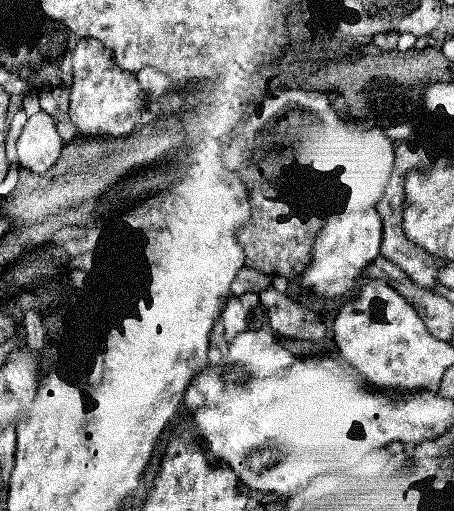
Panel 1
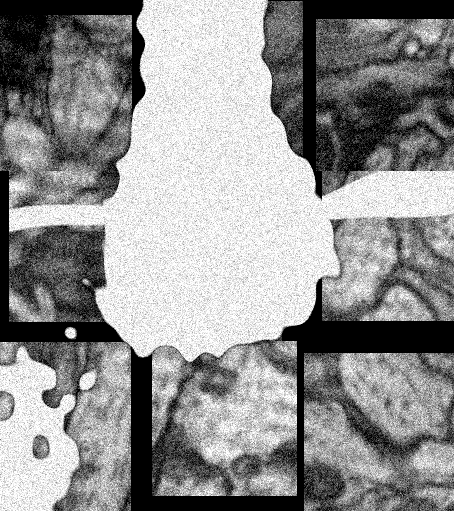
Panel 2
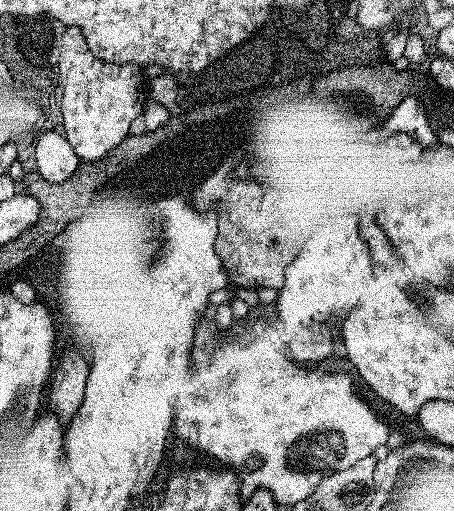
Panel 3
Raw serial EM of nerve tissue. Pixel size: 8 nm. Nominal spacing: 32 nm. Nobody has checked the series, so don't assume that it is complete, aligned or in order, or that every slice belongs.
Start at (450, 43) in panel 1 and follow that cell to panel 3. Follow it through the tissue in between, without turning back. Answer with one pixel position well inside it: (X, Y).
(448, 74)

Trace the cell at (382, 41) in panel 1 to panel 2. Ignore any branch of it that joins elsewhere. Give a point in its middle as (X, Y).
(394, 42)

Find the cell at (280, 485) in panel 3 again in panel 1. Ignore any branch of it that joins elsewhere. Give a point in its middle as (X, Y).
(262, 410)

